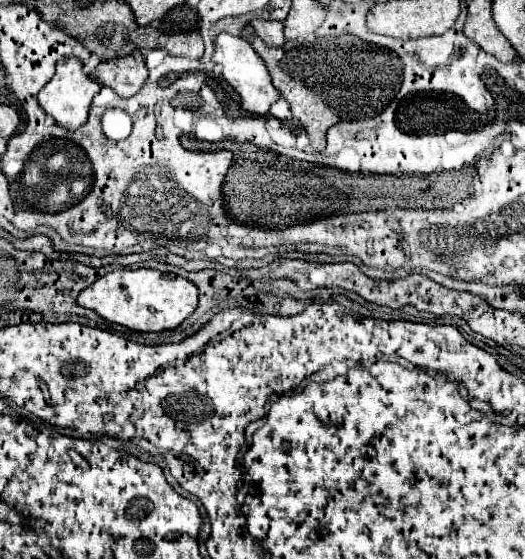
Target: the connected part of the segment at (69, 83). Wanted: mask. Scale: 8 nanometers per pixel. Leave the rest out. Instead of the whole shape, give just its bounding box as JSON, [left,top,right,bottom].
[38,56,100,130]

